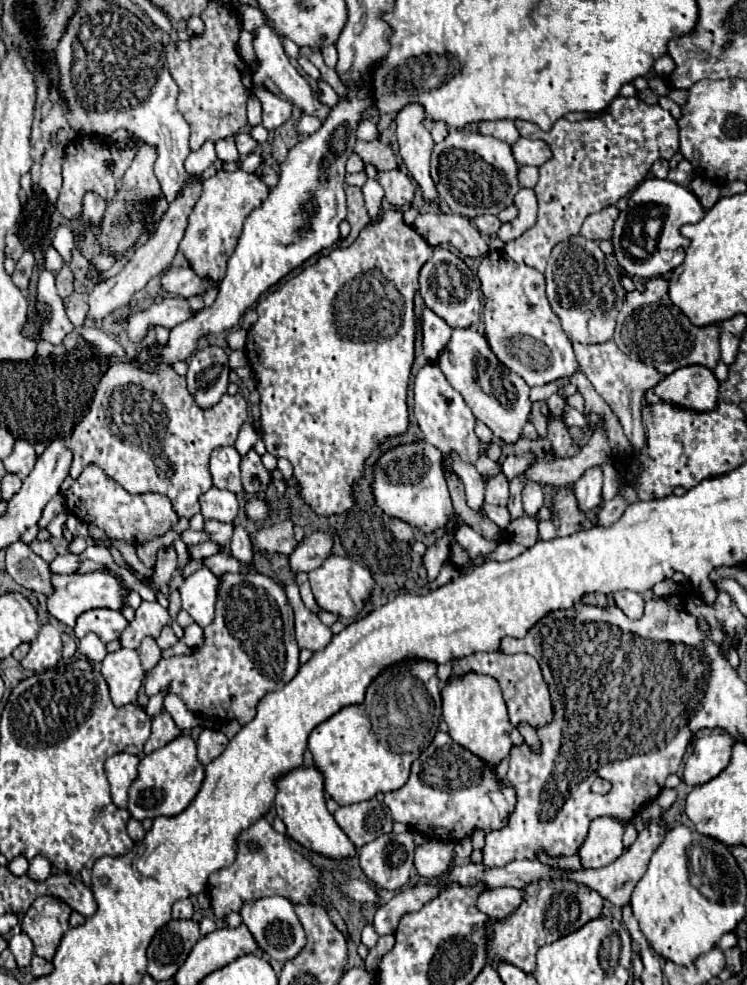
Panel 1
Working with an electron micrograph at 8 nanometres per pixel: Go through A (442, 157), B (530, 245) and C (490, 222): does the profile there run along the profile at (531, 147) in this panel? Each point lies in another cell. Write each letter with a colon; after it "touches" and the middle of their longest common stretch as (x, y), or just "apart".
A: touches (514, 157)
B: touches (545, 141)
C: apart

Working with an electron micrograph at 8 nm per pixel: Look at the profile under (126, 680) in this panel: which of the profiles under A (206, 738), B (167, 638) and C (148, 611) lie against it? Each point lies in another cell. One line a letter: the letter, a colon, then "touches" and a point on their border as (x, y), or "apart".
A: apart
B: apart
C: touches (129, 648)

